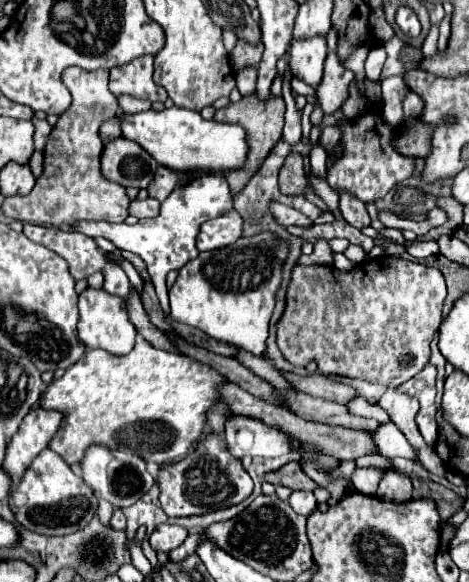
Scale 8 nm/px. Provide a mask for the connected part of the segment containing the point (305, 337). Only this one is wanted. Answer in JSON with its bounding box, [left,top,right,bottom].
[277,256,447,452]

